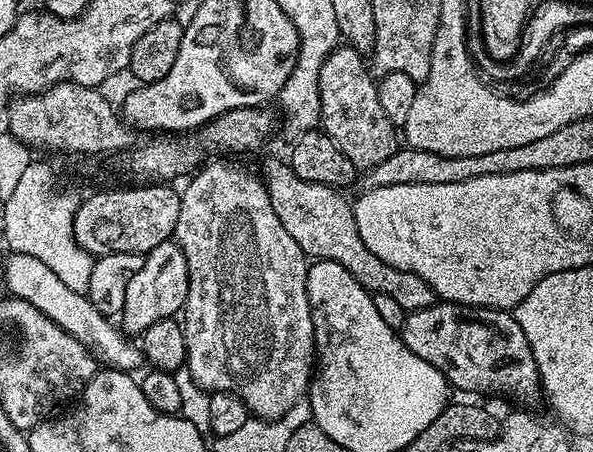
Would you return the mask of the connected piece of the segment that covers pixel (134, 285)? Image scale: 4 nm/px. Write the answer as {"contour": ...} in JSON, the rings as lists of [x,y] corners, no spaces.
{"contour":[[[173,239],[157,243],[157,247],[153,247],[153,251],[144,256],[141,271],[129,279],[129,288],[125,291],[125,307],[121,314],[123,332],[127,335],[141,335],[153,327],[153,323],[161,323],[161,319],[166,317],[175,317],[182,310],[188,291],[189,267],[181,247]]]}

